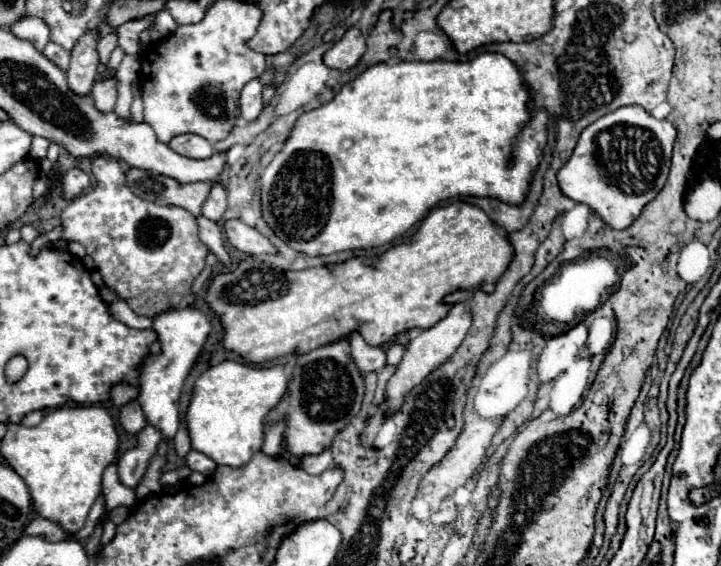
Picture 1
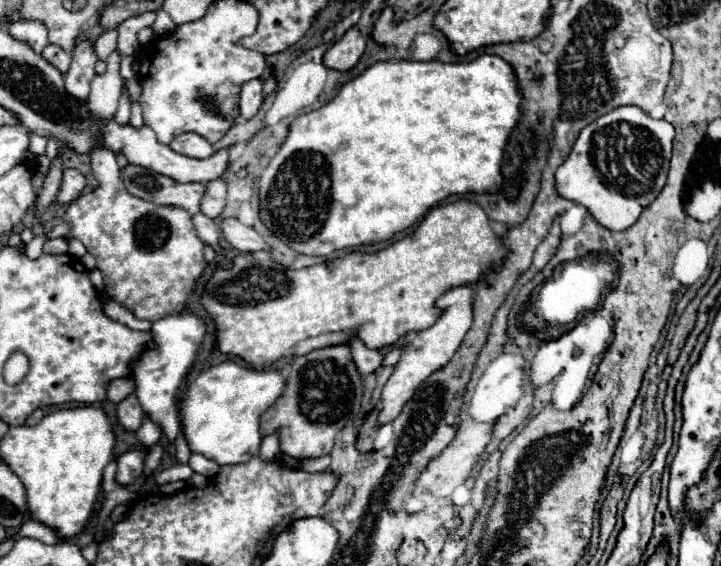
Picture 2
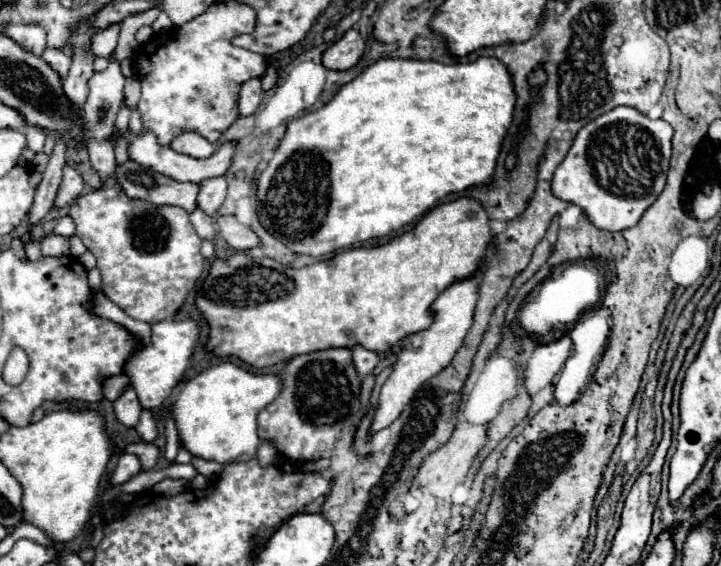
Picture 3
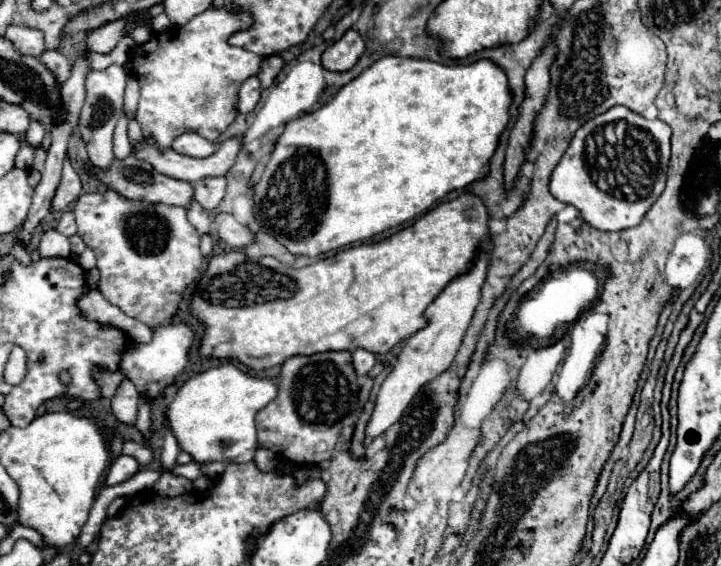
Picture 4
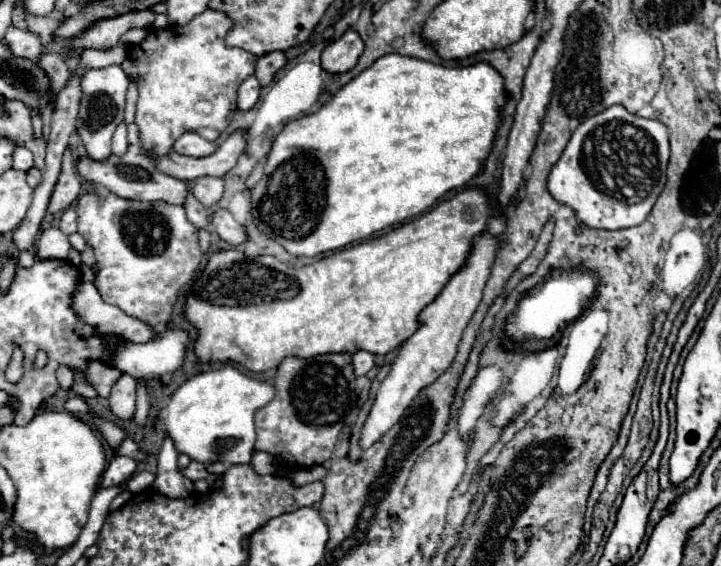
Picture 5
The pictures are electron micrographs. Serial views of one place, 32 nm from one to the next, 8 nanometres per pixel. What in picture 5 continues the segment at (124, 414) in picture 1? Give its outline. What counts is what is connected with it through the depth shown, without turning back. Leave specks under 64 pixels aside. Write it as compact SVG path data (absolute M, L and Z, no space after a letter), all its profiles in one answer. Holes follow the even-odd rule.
M122 372L122 376L112 386L112 392L110 392L110 398L108 398L110 408L122 420L132 418L132 414L134 414L134 400L136 400L134 388L136 388L136 382L126 372Z

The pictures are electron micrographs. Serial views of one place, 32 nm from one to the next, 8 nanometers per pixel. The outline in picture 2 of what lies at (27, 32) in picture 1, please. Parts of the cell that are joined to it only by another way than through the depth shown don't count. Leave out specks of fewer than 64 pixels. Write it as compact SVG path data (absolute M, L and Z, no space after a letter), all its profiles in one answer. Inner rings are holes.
M20 20L20 22L10 22L8 32L16 36L16 40L24 40L24 44L32 44L34 52L42 52L48 44L48 32L44 24L34 22L34 20Z

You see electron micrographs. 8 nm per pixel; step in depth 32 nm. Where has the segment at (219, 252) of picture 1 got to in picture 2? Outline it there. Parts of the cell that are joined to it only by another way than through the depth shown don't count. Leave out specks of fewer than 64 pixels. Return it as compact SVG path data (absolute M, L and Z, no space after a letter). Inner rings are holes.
M198 212L198 214L192 216L192 222L196 224L196 232L198 232L198 236L202 238L202 242L208 242L208 244L214 246L214 250L220 250L220 246L218 246L220 234L218 234L216 220L212 220L212 218L204 216L202 212Z

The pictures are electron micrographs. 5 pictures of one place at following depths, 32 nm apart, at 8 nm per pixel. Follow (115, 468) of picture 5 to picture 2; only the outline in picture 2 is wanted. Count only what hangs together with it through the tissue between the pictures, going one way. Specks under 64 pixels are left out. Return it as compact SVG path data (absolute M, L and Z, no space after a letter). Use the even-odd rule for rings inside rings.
M126 452L118 458L118 472L116 472L116 482L126 486L134 482L142 474L142 462L144 454L142 452Z

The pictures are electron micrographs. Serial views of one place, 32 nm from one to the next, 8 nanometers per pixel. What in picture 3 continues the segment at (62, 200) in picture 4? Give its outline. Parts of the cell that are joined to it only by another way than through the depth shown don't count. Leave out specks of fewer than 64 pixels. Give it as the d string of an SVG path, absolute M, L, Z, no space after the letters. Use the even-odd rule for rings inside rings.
M66 164L66 166L64 166L62 184L60 184L60 188L58 188L58 196L56 196L56 200L54 200L54 206L56 206L56 208L64 208L64 206L72 204L72 202L80 196L82 186L84 186L82 176L80 176L74 168L70 168L70 166Z

